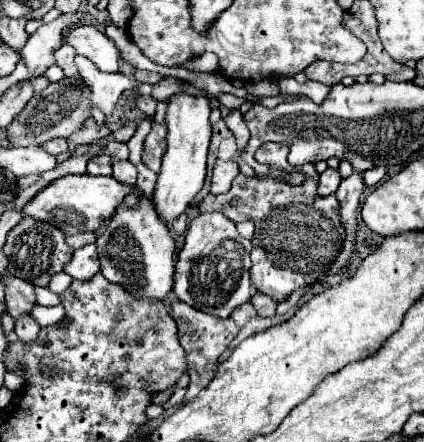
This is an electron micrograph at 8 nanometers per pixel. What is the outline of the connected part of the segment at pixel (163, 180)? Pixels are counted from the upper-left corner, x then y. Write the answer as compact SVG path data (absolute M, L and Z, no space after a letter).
M189 93L173 95L167 103L165 125L169 129L167 153L163 157L159 179L155 185L153 203L157 207L159 217L171 225L191 205L193 197L201 191L205 181L205 161L211 139L209 99L205 95L189 95Z

